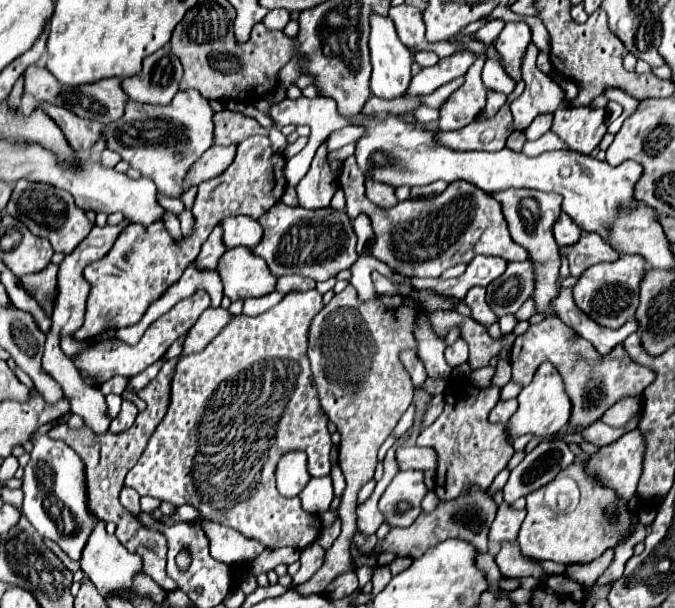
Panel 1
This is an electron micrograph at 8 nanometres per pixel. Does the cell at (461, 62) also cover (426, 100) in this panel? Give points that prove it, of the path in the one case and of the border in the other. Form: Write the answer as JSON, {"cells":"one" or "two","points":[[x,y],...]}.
{"cells":"two","points":[[418,97],[432,94],[435,90],[437,90],[441,86],[444,86],[445,84],[448,84],[455,78],[464,76]]}

